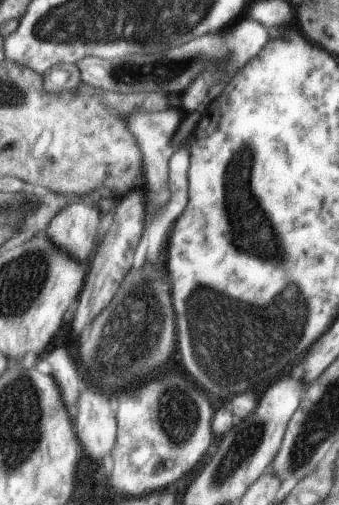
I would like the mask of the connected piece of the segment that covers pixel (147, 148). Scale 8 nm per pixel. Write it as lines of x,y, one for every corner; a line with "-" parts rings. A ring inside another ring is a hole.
178,108
168,109
167,111
157,111
157,113
131,113
125,115
128,125
133,135
140,145
141,152
144,153
144,177
143,186
146,205
151,205
153,209
163,207
172,198
172,191
169,184
169,162
172,159
175,148
171,146
171,139
182,123

